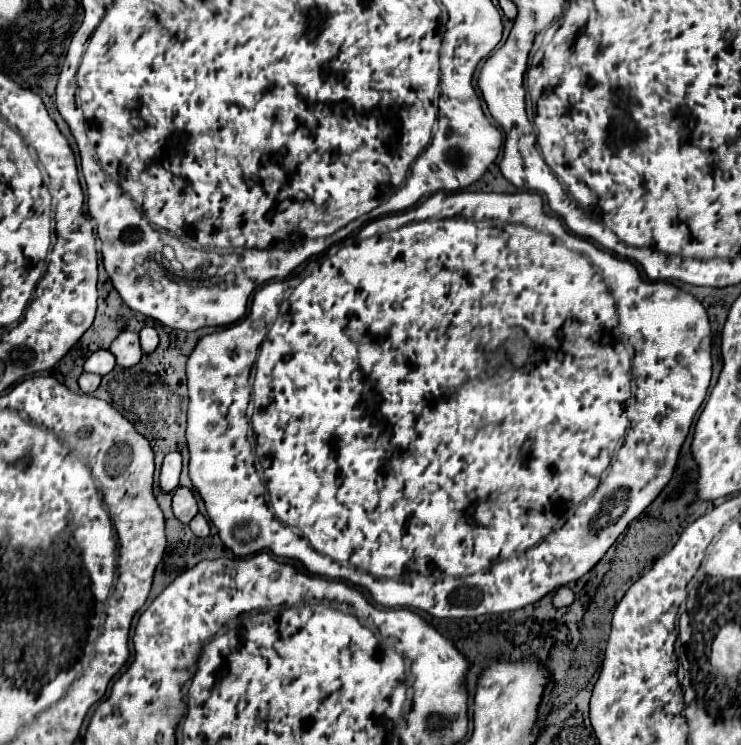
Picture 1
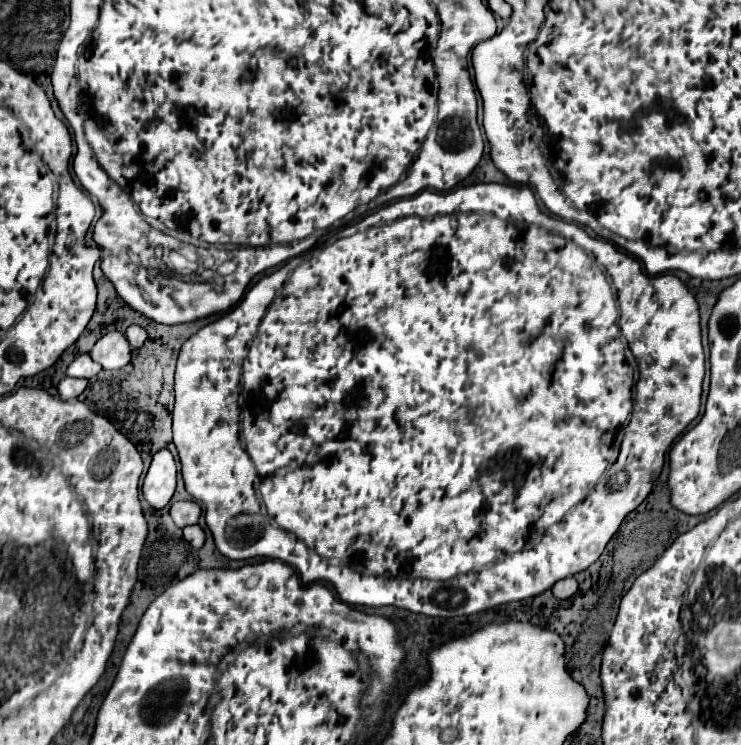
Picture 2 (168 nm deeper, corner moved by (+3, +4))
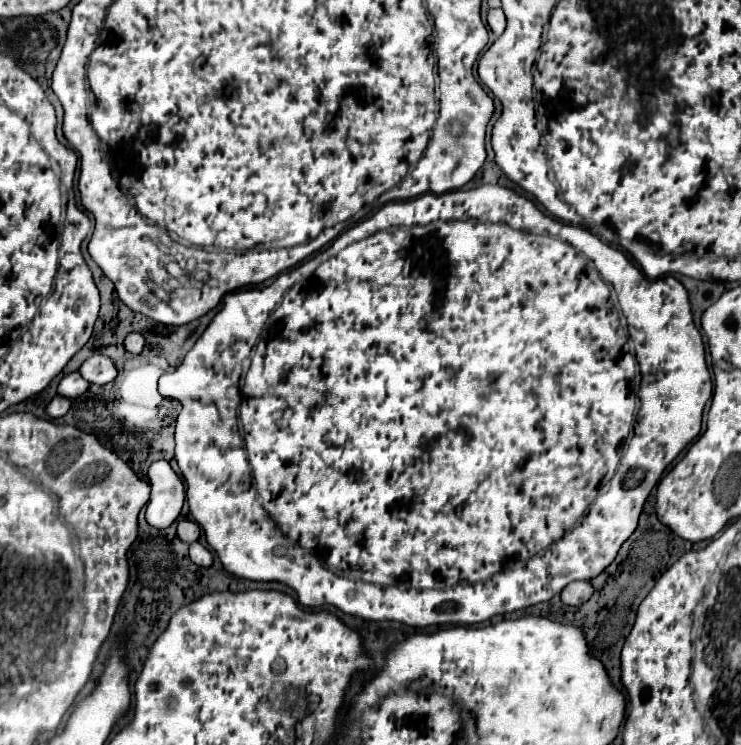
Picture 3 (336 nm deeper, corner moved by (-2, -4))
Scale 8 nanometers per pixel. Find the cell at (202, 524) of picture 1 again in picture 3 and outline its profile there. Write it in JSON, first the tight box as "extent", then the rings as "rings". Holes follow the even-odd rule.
{"extent":[189,542,213,568],"rings":[[[193,542],[193,544],[191,544],[189,556],[191,556],[191,560],[193,560],[195,564],[199,564],[199,566],[203,566],[203,568],[209,568],[209,566],[213,564],[213,554],[211,554],[205,546],[201,546],[199,542]]]}

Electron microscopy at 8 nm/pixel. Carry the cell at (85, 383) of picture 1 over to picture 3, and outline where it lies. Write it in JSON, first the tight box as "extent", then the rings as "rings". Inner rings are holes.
{"extent":[45,396,71,418],"rings":[[[55,396],[47,406],[45,406],[45,412],[49,418],[61,418],[71,406],[71,400],[69,398],[63,398],[63,396]]]}

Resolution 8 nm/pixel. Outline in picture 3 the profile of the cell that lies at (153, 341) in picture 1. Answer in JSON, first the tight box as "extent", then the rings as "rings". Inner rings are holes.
{"extent":[125,332,145,354],"rings":[[[133,332],[125,338],[125,350],[131,352],[131,354],[139,354],[143,350],[143,344],[145,344],[145,338],[137,332]]]}

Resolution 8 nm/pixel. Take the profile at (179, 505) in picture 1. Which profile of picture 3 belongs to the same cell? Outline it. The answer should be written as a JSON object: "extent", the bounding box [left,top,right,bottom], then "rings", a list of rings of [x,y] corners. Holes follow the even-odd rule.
{"extent":[177,520,201,542],"rings":[[[181,520],[179,524],[177,524],[177,536],[183,540],[183,542],[195,542],[195,540],[199,540],[199,534],[201,534],[201,528],[199,528],[199,524],[197,522],[193,522],[193,520]]]}

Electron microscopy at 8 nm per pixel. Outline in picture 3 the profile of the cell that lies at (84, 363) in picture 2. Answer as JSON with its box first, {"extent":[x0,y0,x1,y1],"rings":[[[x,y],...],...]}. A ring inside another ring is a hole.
{"extent":[57,372,89,398],"rings":[[[71,372],[71,374],[67,374],[67,376],[59,382],[57,394],[59,394],[59,396],[65,396],[65,398],[77,398],[77,396],[81,396],[87,388],[89,388],[89,382],[83,380],[79,372]]]}

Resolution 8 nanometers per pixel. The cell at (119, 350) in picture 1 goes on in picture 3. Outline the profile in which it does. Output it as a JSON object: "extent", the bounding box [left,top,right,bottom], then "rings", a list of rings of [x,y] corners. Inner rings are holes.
{"extent":[79,354,117,386],"rings":[[[95,354],[95,356],[87,358],[87,360],[81,364],[79,374],[81,374],[89,384],[103,386],[103,384],[109,384],[111,380],[115,380],[117,368],[115,368],[113,360],[109,360],[107,356]]]}

